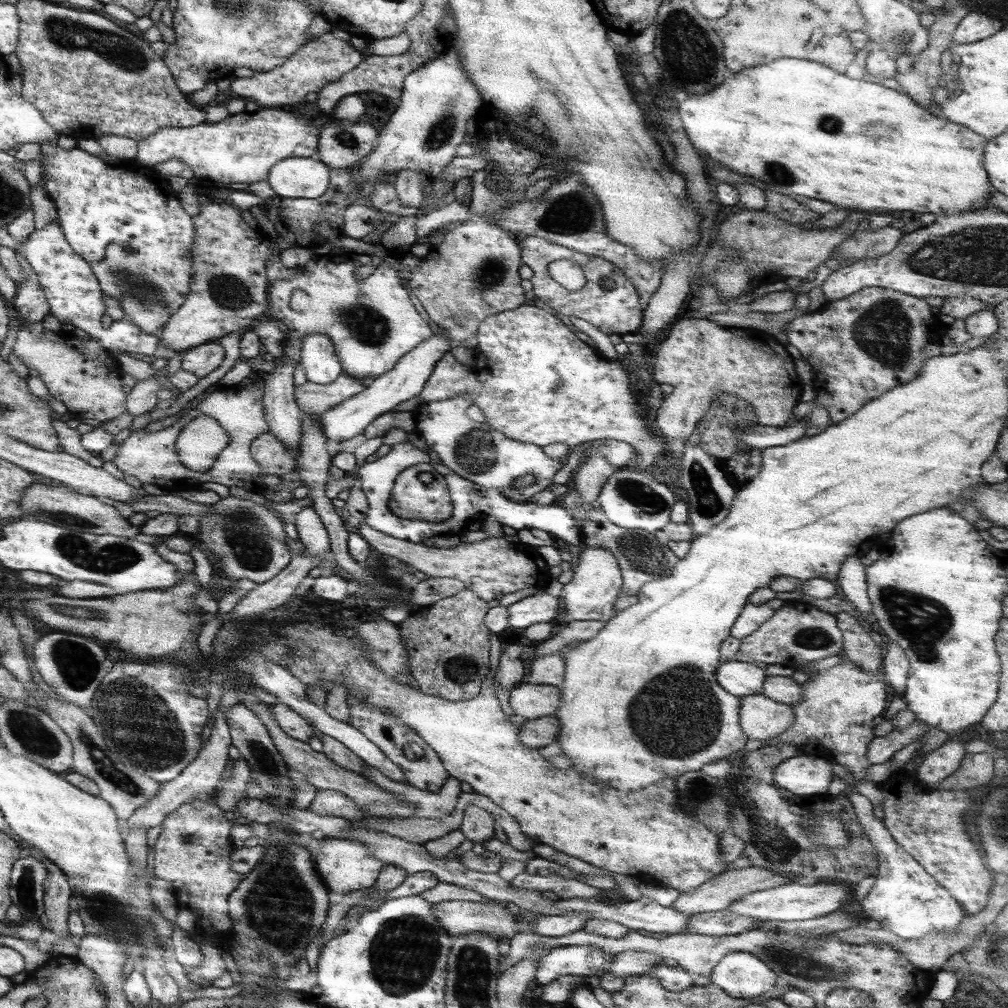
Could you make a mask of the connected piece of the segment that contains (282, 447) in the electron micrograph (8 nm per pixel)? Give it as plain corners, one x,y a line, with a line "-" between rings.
272,433
261,434
252,441
250,454
265,475
281,477
295,470
295,454

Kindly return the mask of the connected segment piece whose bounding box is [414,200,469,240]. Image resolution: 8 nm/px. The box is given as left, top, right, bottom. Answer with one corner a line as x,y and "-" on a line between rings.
456,200
442,208
426,212
414,221
417,240
422,240
424,236
430,236
436,230
448,230
452,226
459,225
468,217
468,207
462,203
458,203

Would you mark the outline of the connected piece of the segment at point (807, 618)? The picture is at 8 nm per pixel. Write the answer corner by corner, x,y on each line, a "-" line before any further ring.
786,602
766,622
763,622
750,636
741,640
736,661
762,664
789,664
797,668
808,662
816,662
828,656
842,655
843,634
835,615
818,610
814,606
804,604
804,612
794,604

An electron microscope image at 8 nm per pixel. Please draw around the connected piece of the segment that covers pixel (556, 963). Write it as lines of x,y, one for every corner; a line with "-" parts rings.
590,944
563,946
552,948
546,956
543,956
534,981
542,988
554,980
564,976
591,977
608,973
608,967
612,965
612,954
602,952
596,945

